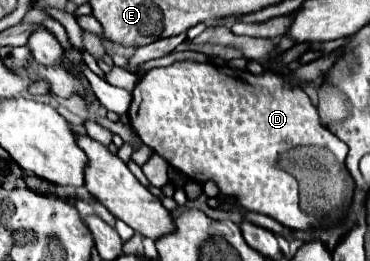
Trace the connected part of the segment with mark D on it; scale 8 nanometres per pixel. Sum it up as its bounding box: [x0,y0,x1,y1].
[129,60,347,230]

